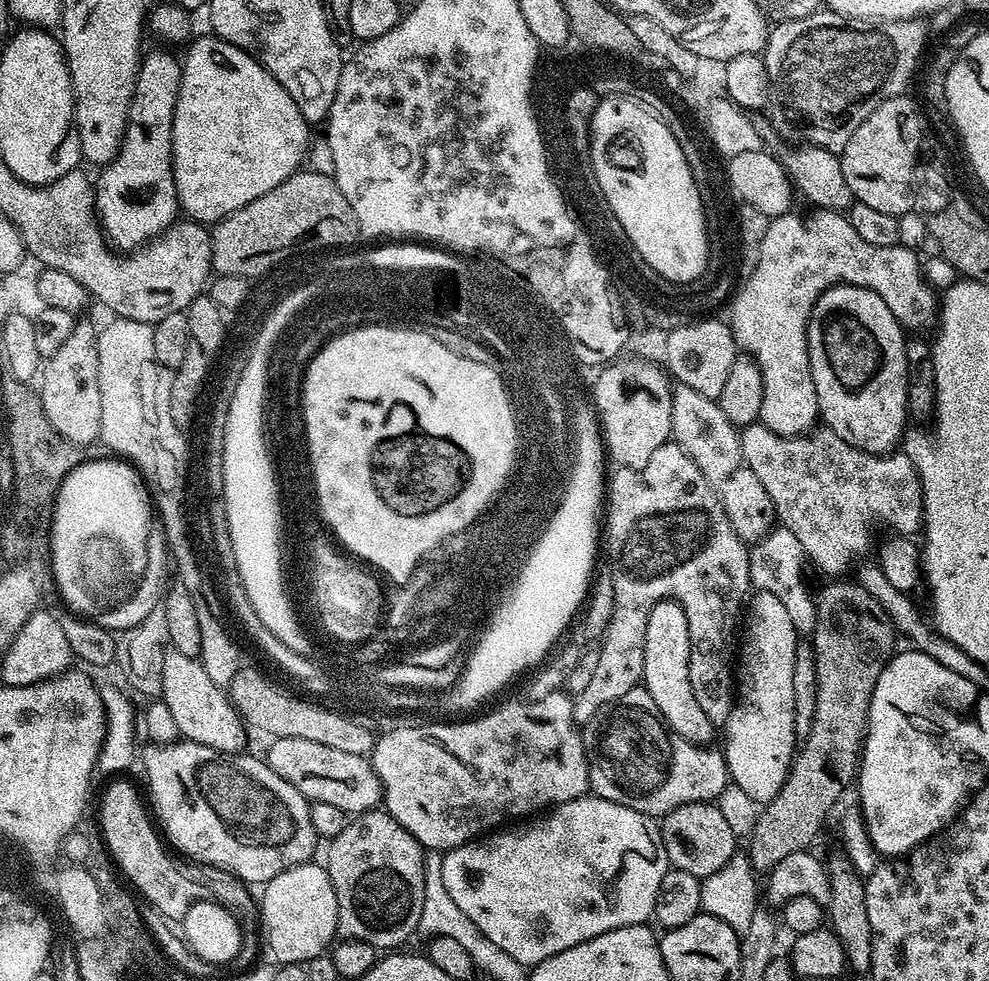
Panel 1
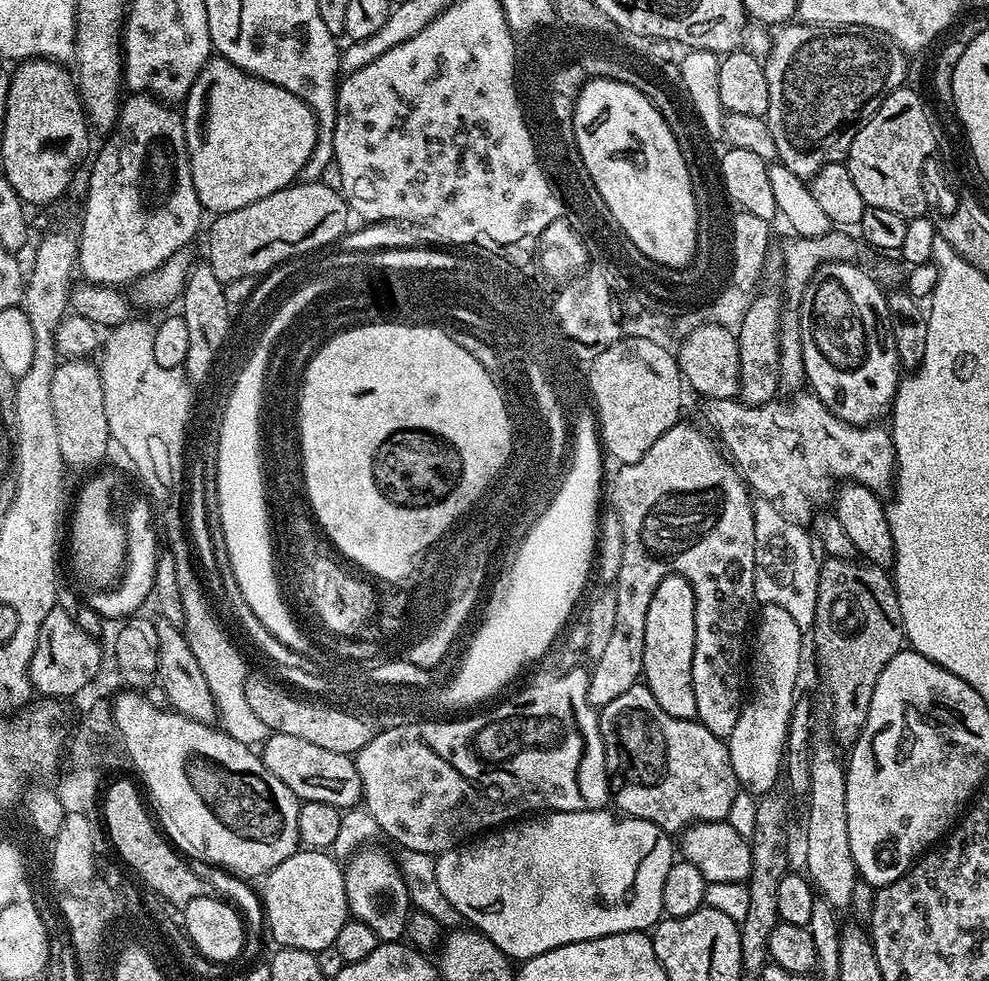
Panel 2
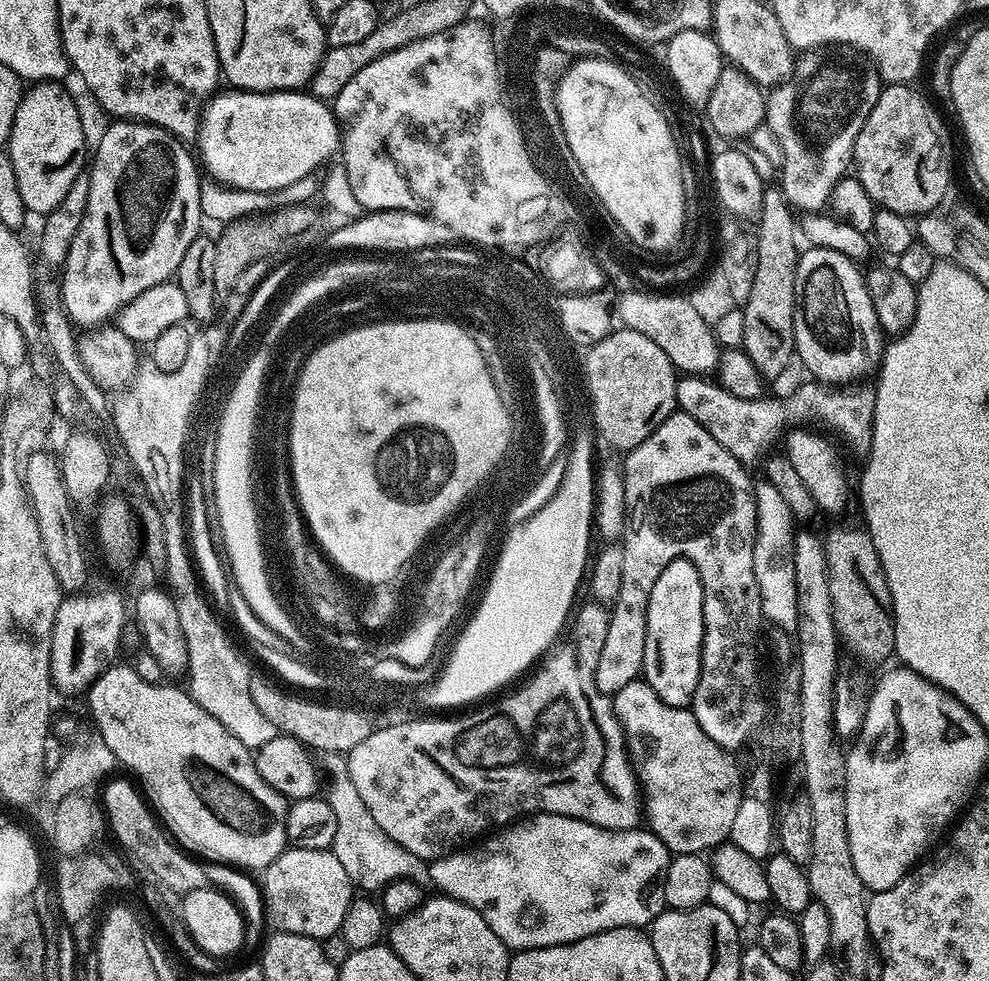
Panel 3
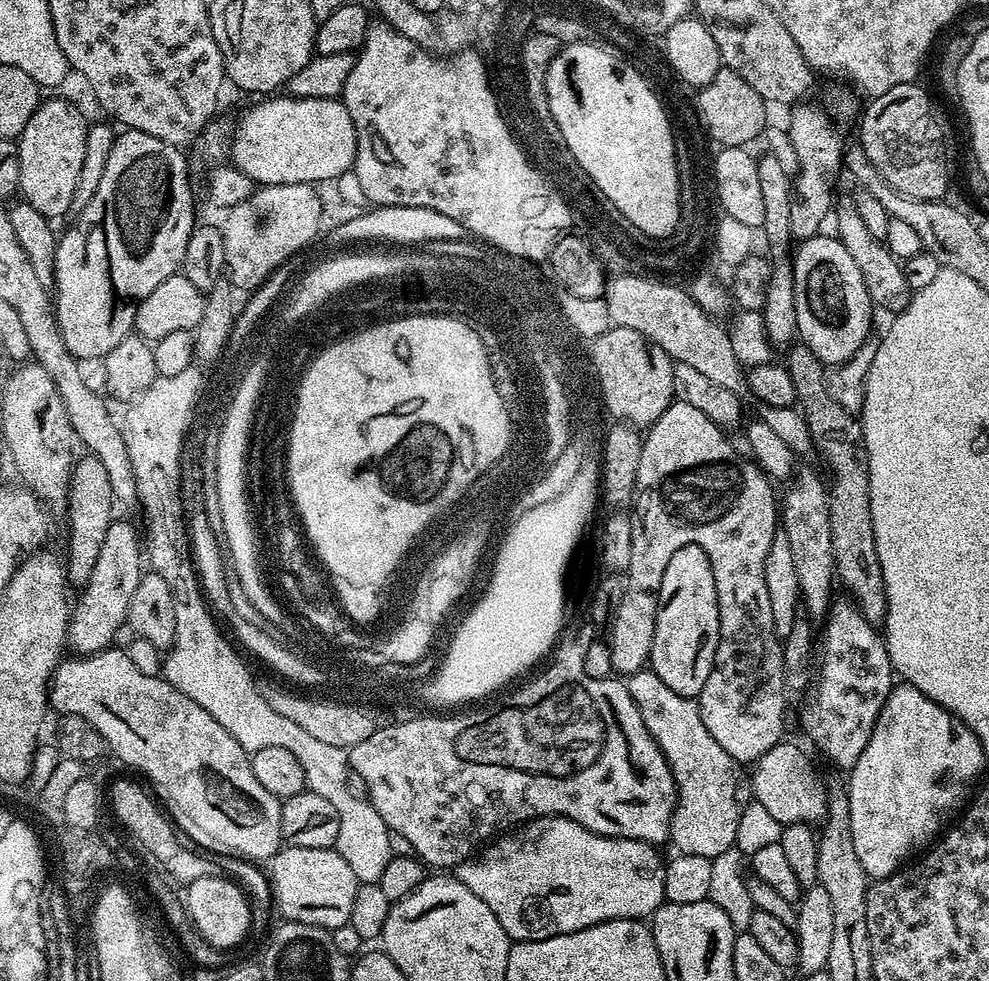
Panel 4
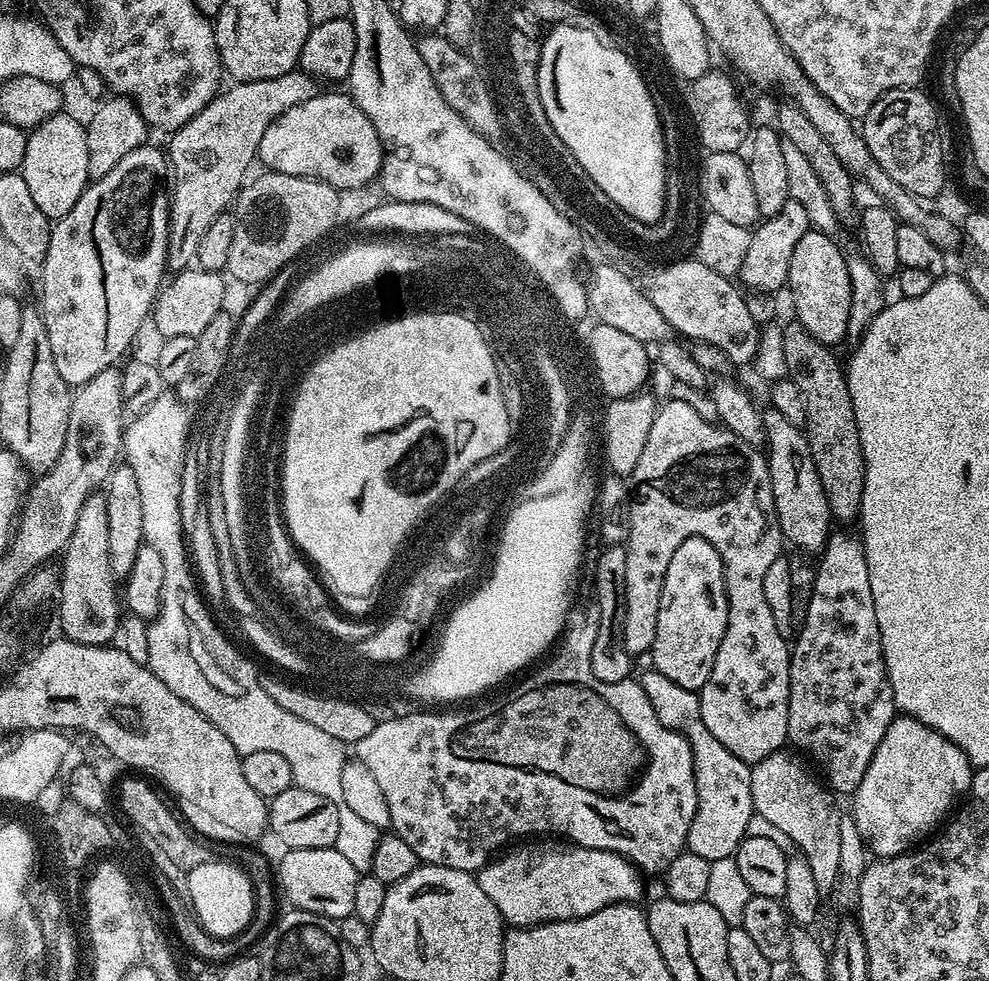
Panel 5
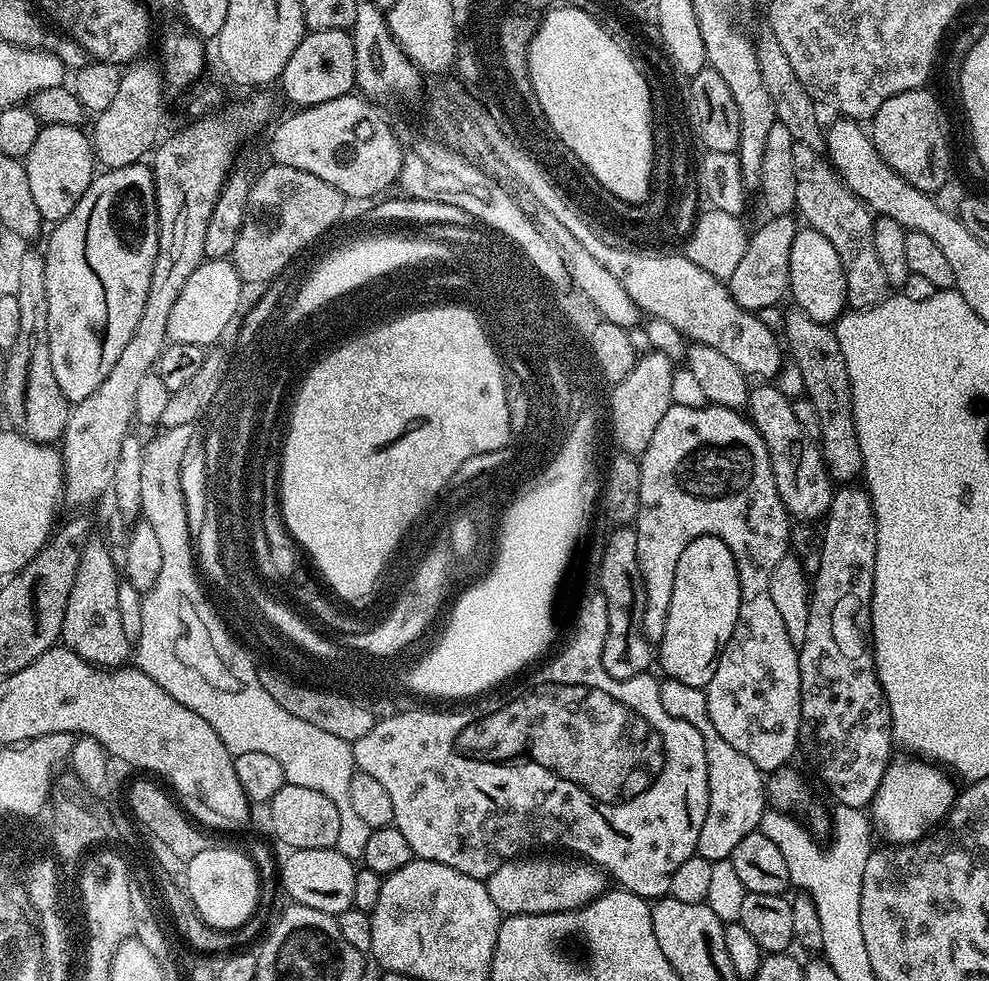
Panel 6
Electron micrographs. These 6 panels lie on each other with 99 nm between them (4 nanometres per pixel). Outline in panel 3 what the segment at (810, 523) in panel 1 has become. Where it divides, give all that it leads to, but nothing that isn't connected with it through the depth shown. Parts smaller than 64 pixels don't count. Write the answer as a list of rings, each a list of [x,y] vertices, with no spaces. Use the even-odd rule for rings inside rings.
[[[688,374],[677,379],[676,406],[679,411],[690,414],[698,426],[705,428],[714,442],[730,450],[730,454],[734,454],[740,464],[753,466],[776,443],[779,445],[790,430],[816,426],[814,424],[821,424],[822,427],[837,432],[850,447],[857,448],[861,454],[867,453],[872,447],[876,394],[871,387],[860,387],[864,386],[835,390],[819,381],[806,380],[806,383],[786,396],[734,398],[734,394],[727,392],[720,383],[700,374]]]

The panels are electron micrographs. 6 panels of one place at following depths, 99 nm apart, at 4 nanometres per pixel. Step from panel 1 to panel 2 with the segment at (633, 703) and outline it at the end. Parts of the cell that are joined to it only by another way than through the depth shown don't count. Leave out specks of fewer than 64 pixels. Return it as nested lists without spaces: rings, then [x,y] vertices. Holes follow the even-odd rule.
[[[640,682],[636,683],[630,690],[626,690],[626,694],[614,698],[614,702],[610,702],[605,708],[599,709],[598,715],[600,718],[600,733],[604,742],[604,753],[606,754],[606,766],[610,777],[610,796],[614,804],[617,804],[615,807],[623,815],[642,818],[646,822],[654,822],[654,826],[658,826],[662,831],[669,834],[683,833],[684,829],[689,828],[692,824],[718,822],[719,820],[728,820],[731,817],[732,807],[736,804],[736,792],[739,793],[741,787],[736,780],[734,766],[730,762],[728,745],[721,737],[710,734],[710,730],[706,730],[706,726],[702,726],[699,720],[670,718],[670,714],[666,714],[666,710],[662,710],[662,706],[658,706],[654,694],[650,694],[648,687]]]

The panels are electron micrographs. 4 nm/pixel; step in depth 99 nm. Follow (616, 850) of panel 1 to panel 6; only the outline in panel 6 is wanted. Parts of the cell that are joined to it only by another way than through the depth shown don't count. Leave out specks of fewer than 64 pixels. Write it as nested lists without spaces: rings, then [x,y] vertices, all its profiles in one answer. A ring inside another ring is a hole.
[[[528,854],[523,858],[508,860],[486,881],[491,901],[504,916],[529,916],[569,912],[584,908],[606,891],[606,876],[595,864],[583,858],[555,860],[552,854]]]

